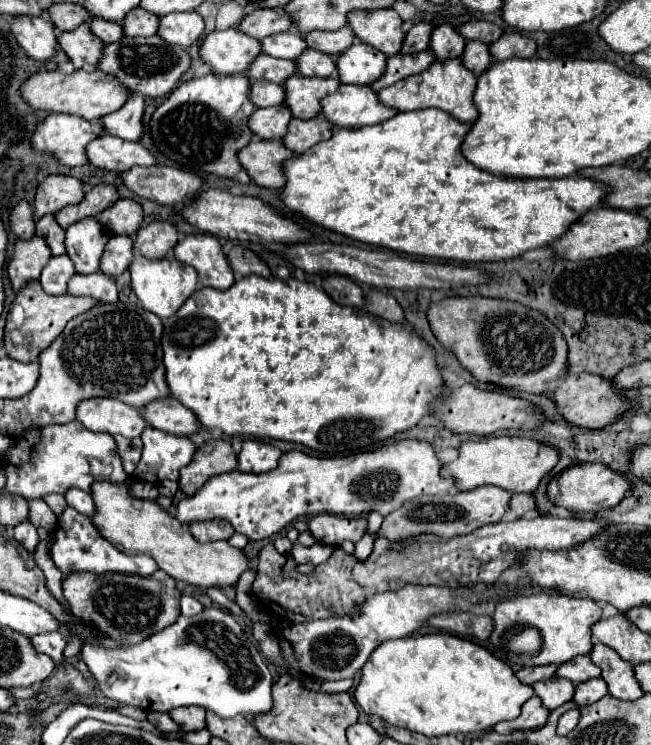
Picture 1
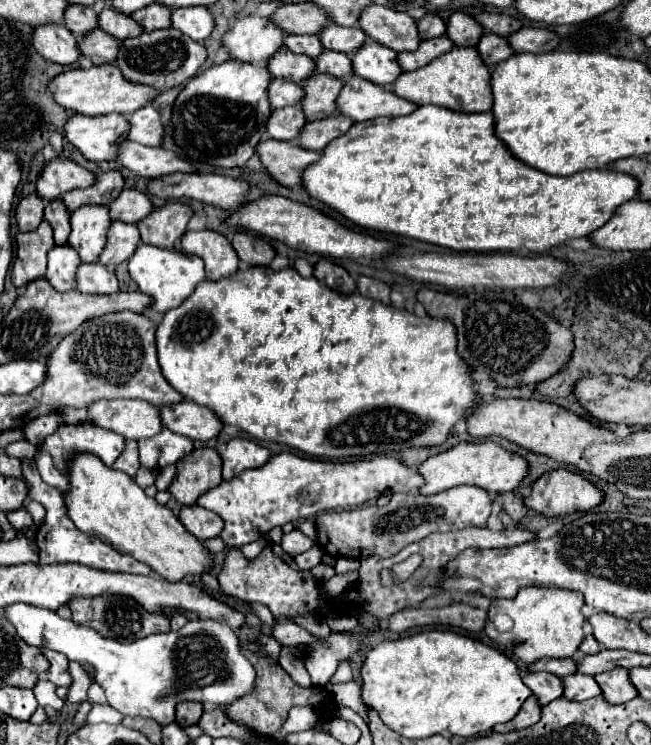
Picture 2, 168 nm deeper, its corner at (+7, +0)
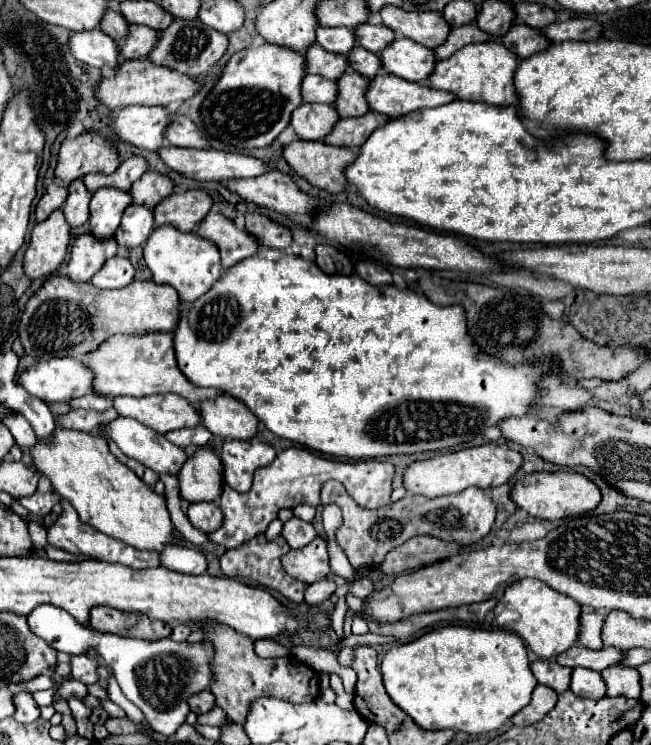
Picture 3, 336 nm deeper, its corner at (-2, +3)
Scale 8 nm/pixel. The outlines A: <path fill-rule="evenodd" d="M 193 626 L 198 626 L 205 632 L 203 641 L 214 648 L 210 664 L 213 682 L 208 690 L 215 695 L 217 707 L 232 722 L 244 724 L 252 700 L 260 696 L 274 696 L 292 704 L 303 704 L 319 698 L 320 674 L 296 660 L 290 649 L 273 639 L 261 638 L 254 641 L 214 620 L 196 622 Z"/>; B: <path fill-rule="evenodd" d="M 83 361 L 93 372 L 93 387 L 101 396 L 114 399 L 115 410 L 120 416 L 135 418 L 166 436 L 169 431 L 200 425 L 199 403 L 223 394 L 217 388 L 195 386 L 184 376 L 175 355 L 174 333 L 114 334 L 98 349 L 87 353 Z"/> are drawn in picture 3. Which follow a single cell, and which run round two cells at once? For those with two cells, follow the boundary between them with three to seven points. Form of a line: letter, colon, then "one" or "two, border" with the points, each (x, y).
A: two, border (254, 641), (252, 644), (253, 649), (262, 657), (290, 655)
B: two, border (114, 399), (118, 395), (142, 396), (174, 392), (179, 393), (196, 406)

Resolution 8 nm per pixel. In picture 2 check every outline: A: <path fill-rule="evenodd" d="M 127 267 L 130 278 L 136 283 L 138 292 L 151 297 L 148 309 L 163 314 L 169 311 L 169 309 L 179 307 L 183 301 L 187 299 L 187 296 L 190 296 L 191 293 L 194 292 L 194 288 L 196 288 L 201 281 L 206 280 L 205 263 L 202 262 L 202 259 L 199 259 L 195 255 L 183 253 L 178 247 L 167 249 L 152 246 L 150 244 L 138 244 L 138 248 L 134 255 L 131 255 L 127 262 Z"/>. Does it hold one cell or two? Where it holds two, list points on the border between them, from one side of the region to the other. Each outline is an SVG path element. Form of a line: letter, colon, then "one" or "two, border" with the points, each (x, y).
A: one

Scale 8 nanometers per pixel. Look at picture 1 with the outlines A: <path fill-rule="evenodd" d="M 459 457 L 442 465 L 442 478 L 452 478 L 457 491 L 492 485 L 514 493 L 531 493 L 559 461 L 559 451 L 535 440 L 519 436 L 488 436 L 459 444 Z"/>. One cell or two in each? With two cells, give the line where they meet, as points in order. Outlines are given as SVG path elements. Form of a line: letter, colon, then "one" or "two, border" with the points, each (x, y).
A: one

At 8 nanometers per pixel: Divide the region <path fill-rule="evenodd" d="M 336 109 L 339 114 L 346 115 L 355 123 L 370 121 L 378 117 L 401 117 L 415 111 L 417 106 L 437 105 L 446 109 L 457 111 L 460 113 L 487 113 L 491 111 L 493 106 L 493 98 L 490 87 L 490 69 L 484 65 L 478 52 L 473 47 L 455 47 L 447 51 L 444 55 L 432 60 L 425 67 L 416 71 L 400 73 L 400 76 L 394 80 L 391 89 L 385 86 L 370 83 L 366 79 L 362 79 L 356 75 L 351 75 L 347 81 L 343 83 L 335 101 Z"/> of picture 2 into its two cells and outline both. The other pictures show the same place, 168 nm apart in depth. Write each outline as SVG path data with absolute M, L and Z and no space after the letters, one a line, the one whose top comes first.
M455 47L416 71L400 73L391 87L394 95L417 106L437 105L460 113L487 113L493 106L490 69L473 47Z
M353 74L343 83L335 104L339 114L350 117L355 123L378 117L401 117L417 108L411 101L394 95L392 89Z

